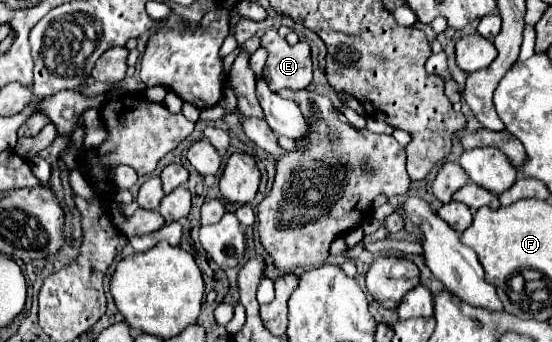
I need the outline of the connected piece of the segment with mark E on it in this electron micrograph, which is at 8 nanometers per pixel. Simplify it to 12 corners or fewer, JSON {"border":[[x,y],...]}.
{"border":[[266,31],[264,77],[272,91],[312,83],[310,47]]}

